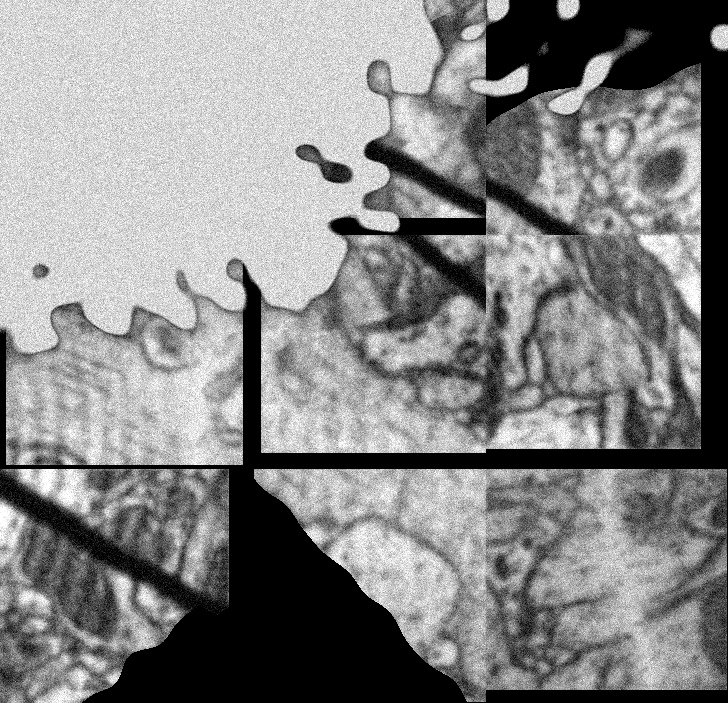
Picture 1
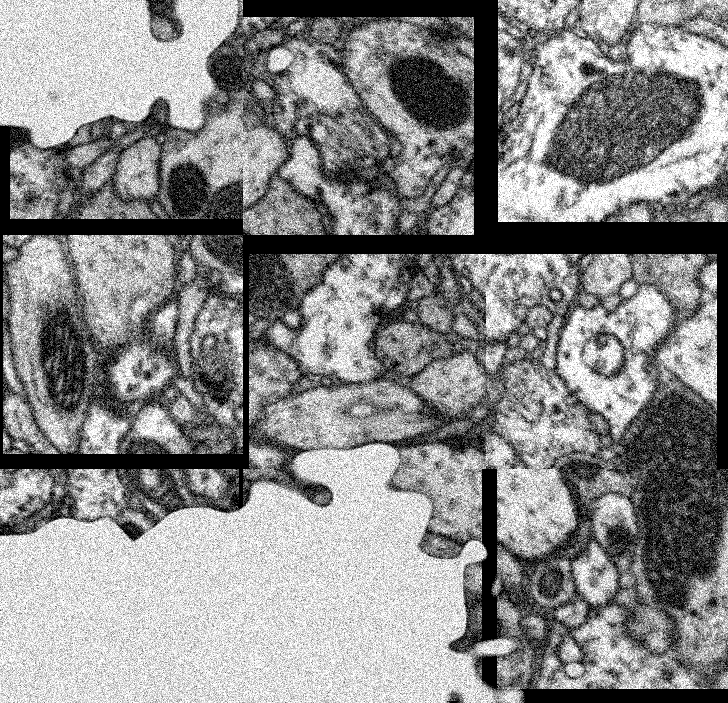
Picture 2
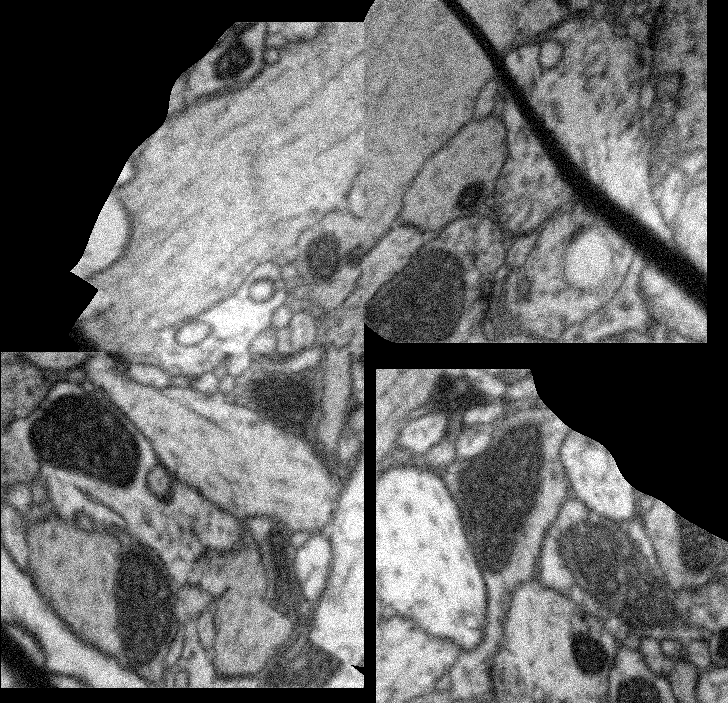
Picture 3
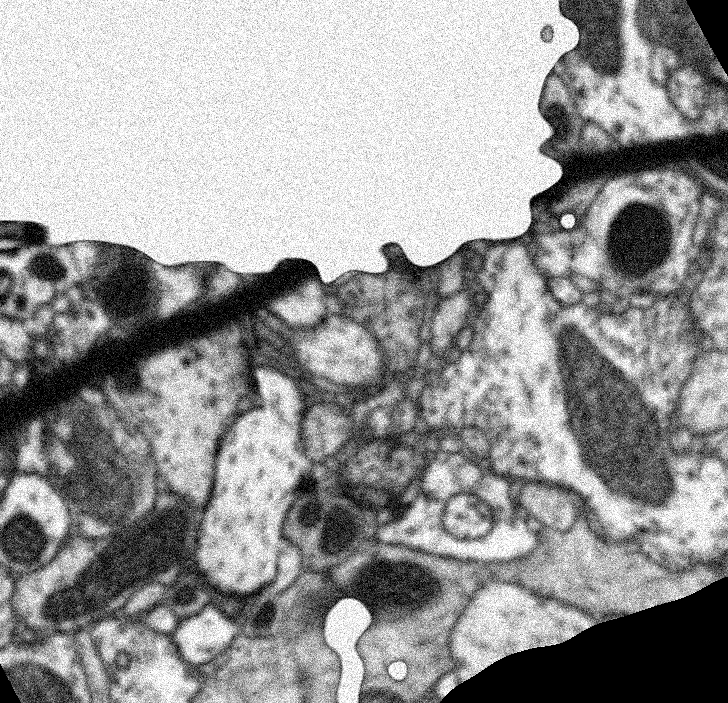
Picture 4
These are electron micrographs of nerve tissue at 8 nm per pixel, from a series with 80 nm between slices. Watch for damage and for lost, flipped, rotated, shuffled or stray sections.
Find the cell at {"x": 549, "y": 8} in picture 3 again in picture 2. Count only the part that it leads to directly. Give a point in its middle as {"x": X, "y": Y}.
{"x": 612, "y": 266}

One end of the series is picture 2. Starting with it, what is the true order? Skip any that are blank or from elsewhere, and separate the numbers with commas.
2, 4, 1, 3

